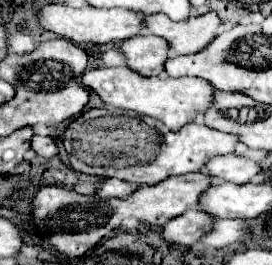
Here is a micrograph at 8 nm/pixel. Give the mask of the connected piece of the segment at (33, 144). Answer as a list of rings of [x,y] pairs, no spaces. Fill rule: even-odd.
[[[34,136],[32,140],[30,140],[30,148],[38,154],[38,156],[42,156],[42,158],[52,158],[52,156],[56,156],[56,144],[54,144],[54,138],[50,138],[50,136]]]

